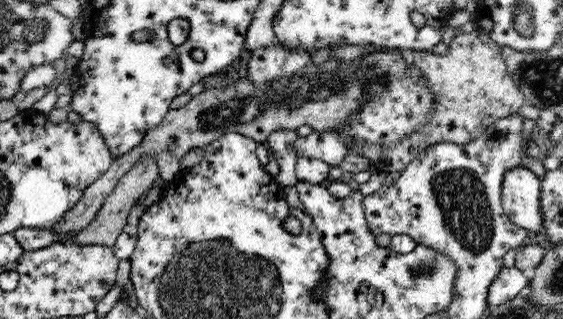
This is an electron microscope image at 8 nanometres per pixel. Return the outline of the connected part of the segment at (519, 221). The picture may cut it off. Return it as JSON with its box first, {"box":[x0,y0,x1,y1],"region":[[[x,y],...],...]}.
{"box":[502,165,545,234],"region":[[[521,165],[502,181],[502,205],[505,214],[518,227],[539,234],[545,229],[540,208],[541,179]]]}

